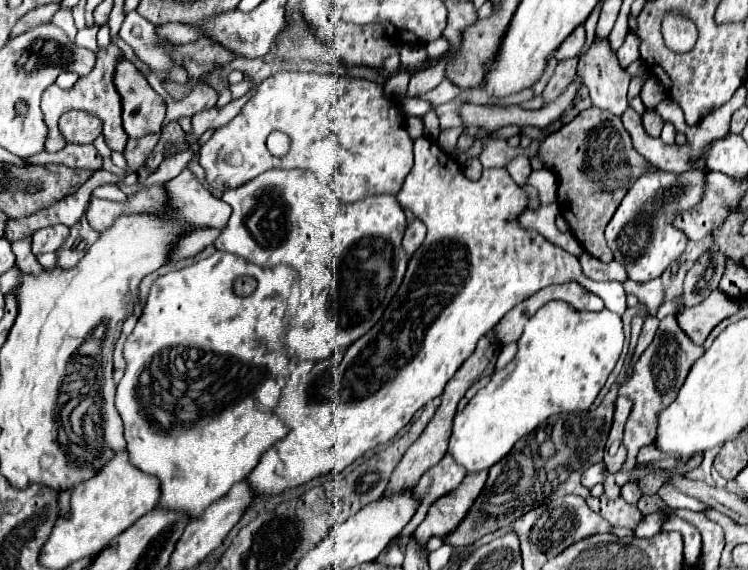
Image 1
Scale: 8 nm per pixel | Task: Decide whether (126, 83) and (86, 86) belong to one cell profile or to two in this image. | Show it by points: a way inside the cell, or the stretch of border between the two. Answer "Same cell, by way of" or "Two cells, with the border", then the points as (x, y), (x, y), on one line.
Two cells, with the border (122, 55), (120, 60), (116, 62), (114, 84), (121, 96), (123, 127), (127, 132), (128, 138)

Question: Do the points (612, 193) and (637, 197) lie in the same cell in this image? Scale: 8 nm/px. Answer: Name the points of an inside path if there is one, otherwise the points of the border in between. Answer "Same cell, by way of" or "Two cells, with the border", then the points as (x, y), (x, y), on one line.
Two cells, with the border (614, 260), (613, 252), (606, 242), (605, 229), (613, 218), (615, 211), (619, 208), (621, 201), (626, 197), (630, 187)

